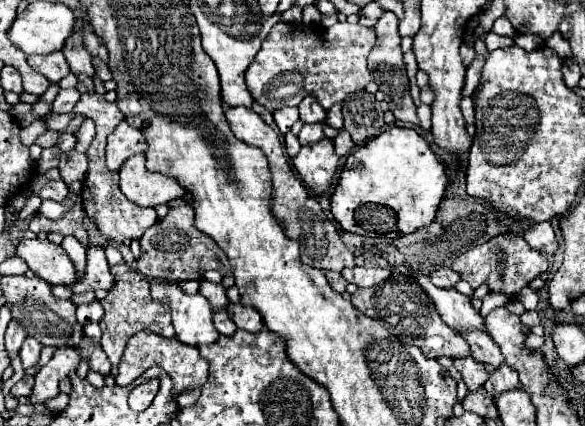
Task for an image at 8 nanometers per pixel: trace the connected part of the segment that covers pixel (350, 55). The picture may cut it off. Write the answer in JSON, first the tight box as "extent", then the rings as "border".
{"extent":[246,22,374,112],"border":[[[278,22],[246,70],[248,90],[254,100],[270,112],[284,106],[298,106],[306,94],[312,94],[325,110],[329,110],[336,102],[344,102],[348,92],[364,90],[364,86],[372,80],[372,74],[366,68],[366,58],[374,44],[374,28],[360,24],[338,22],[324,28],[322,34],[318,30],[314,32],[306,24]]]}

